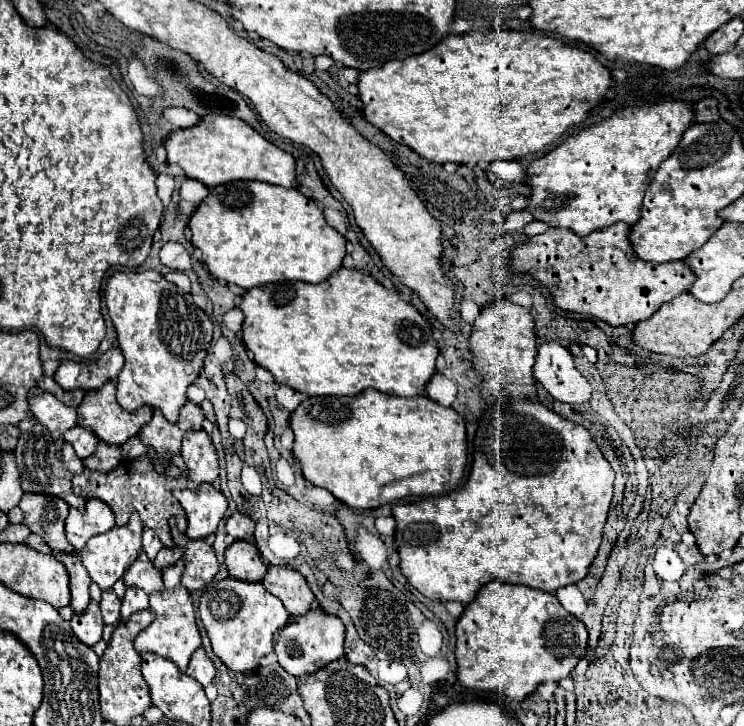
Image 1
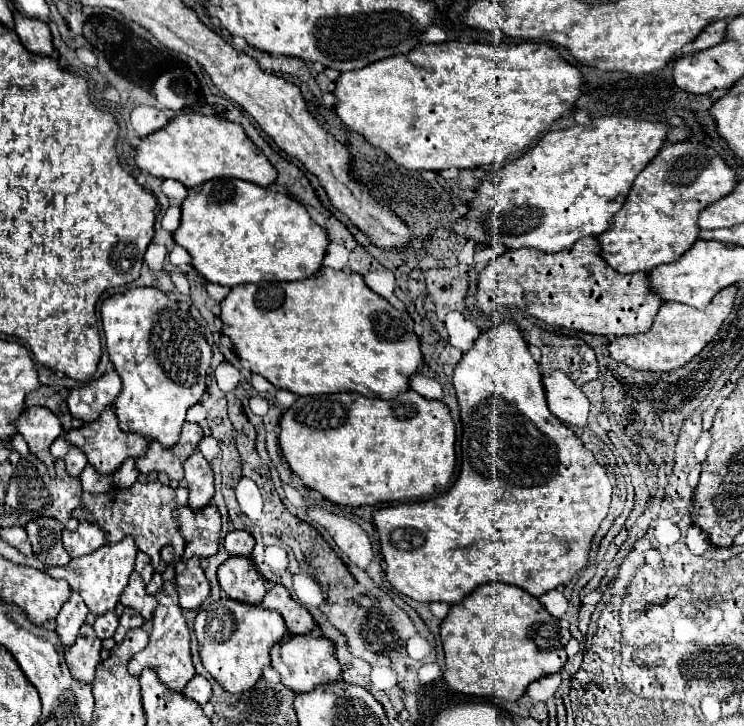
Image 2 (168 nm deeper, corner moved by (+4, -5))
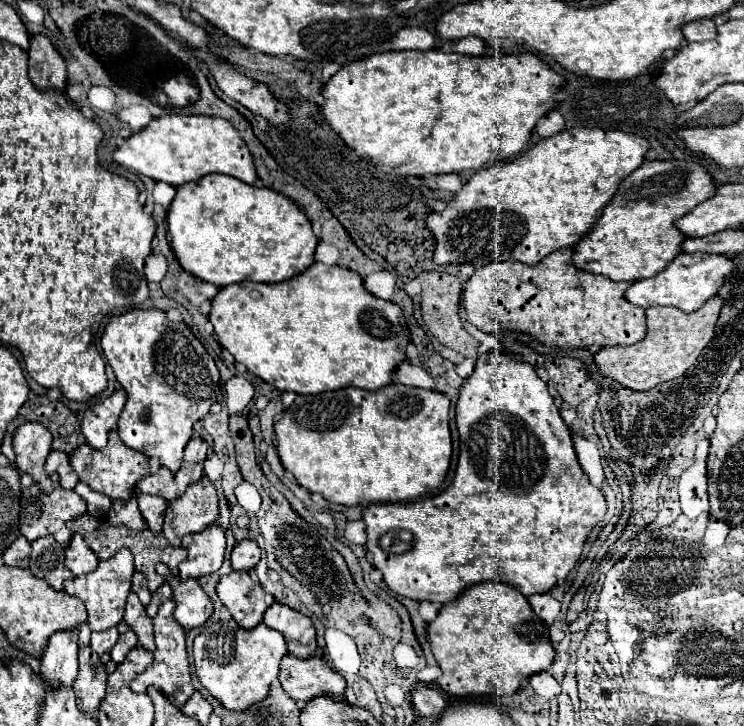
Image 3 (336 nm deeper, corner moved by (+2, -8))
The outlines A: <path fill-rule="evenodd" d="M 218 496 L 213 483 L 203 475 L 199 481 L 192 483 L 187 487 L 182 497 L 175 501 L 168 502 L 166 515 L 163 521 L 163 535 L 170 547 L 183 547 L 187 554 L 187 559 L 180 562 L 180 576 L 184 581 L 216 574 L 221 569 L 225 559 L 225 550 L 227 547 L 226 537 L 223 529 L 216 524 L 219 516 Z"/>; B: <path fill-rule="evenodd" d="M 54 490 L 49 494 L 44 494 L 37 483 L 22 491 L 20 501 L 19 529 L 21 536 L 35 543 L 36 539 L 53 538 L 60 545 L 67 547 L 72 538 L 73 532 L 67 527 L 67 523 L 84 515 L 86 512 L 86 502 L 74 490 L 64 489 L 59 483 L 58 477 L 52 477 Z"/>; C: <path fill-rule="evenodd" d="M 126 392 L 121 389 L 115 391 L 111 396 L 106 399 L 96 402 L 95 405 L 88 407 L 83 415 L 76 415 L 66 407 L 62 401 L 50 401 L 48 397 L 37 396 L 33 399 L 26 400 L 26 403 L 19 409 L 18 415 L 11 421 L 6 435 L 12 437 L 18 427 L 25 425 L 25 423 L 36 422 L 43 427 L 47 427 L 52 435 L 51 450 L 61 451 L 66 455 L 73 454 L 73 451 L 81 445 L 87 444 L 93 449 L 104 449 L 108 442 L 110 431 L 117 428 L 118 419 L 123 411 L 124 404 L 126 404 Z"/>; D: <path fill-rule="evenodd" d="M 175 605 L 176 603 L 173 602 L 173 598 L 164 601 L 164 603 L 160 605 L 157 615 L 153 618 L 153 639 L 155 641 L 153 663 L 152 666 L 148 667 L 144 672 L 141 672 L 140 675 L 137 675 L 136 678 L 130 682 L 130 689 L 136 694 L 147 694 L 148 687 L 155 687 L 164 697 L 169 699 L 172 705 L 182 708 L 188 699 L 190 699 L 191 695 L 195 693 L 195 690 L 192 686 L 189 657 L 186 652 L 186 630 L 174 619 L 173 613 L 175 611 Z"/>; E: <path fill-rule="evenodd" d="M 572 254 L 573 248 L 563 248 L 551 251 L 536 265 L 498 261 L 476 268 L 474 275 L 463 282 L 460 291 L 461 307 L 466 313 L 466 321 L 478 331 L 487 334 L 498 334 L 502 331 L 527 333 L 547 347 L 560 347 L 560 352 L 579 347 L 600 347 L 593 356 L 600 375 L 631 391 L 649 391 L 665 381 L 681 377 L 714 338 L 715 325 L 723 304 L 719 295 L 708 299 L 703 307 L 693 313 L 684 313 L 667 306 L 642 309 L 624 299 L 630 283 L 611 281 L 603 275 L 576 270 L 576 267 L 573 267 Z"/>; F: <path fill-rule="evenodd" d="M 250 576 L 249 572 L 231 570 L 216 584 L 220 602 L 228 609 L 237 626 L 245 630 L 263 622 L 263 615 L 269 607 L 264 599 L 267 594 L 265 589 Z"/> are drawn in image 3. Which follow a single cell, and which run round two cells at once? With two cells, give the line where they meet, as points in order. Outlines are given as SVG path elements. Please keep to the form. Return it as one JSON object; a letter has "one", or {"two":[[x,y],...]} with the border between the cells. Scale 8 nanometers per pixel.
{"A":{"two":[[215,524],[207,526],[200,532],[186,534],[180,540],[181,545]]},"B":"one","C":{"two":[[80,415],[80,428],[86,443]]},"D":"one","E":{"two":[[645,309],[646,332],[640,340],[632,344],[601,348]]},"F":"one"}

